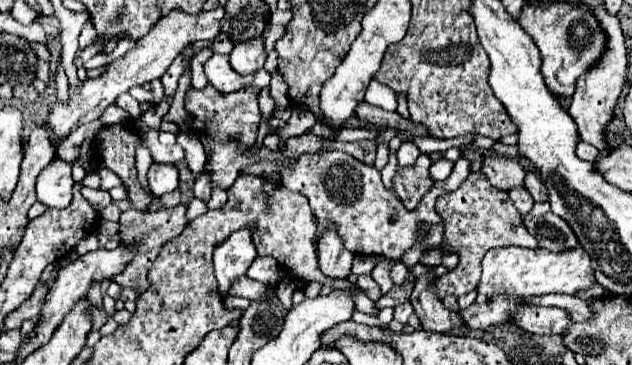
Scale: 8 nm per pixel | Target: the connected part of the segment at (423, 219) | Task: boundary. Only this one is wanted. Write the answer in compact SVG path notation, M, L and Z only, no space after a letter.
M343 151L303 153L293 165L283 163L281 167L275 161L257 161L245 167L243 175L271 175L273 171L281 175L283 187L307 195L309 205L319 219L317 237L321 235L323 225L335 221L337 231L345 241L345 247L353 255L385 255L391 259L401 259L403 253L417 243L423 223L443 225L441 215L435 211L435 199L447 191L453 191L471 175L471 161L461 157L455 163L453 173L445 181L437 181L435 189L423 196L415 211L405 209L399 197L383 187L381 173L375 167L367 167L365 163L359 163L355 157Z

